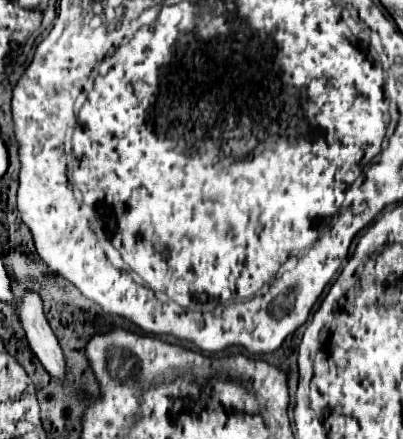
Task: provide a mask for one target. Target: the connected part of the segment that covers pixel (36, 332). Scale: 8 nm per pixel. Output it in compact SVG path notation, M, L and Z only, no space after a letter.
M26 292L20 298L18 318L26 332L28 344L32 348L32 352L38 356L38 360L42 362L42 366L58 380L64 380L64 374L66 374L64 354L44 316L44 306L42 306L40 294Z

